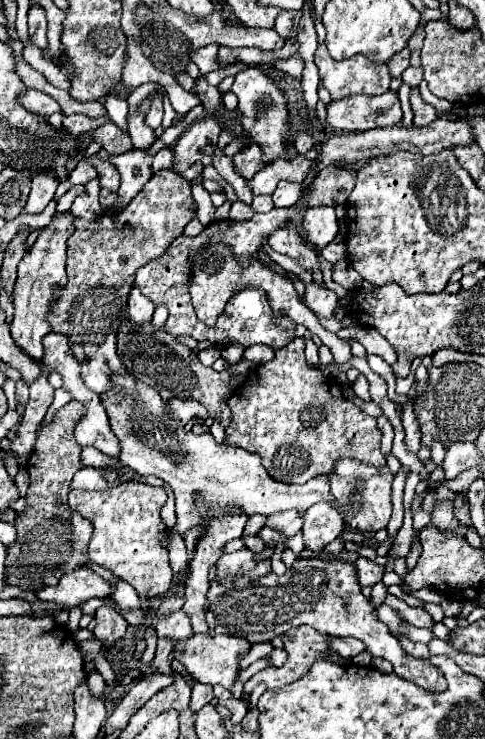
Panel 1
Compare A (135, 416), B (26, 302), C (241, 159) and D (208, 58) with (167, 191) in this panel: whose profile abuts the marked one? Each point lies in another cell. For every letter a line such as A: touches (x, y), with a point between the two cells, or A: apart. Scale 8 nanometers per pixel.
A: touches (118, 375)
B: touches (65, 276)
C: apart
D: apart

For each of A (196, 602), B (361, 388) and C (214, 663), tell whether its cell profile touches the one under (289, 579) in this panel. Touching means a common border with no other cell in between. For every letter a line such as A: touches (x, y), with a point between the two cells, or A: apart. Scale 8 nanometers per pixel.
A: touches (204, 607)
B: apart
C: touches (231, 635)

